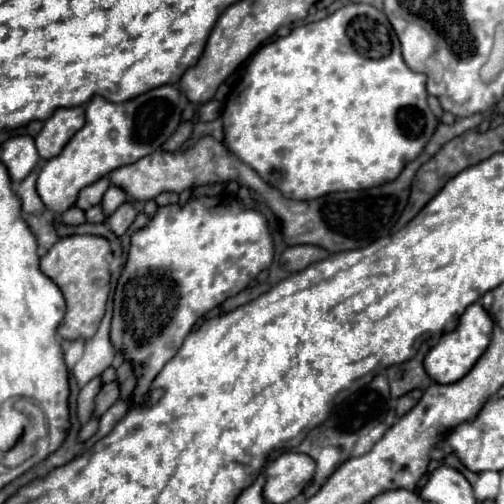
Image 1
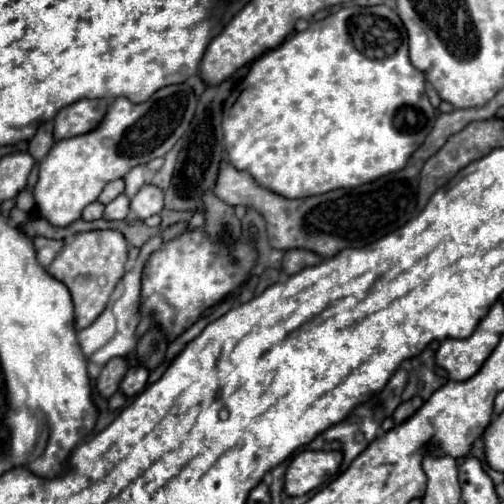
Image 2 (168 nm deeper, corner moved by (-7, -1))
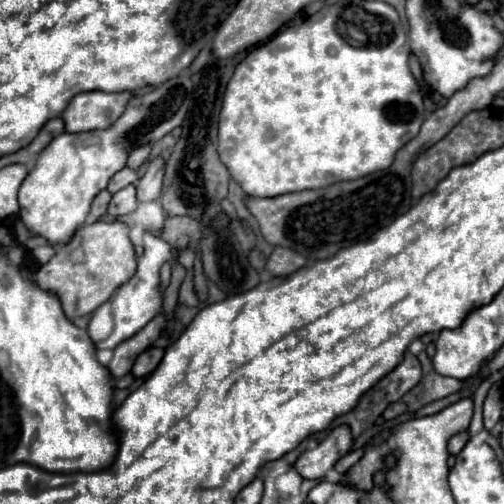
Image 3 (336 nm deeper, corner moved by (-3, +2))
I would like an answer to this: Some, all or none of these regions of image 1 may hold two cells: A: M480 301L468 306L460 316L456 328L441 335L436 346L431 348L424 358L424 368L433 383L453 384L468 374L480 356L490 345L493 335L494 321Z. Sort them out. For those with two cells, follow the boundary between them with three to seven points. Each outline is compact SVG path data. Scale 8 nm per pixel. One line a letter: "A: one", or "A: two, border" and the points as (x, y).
A: one

